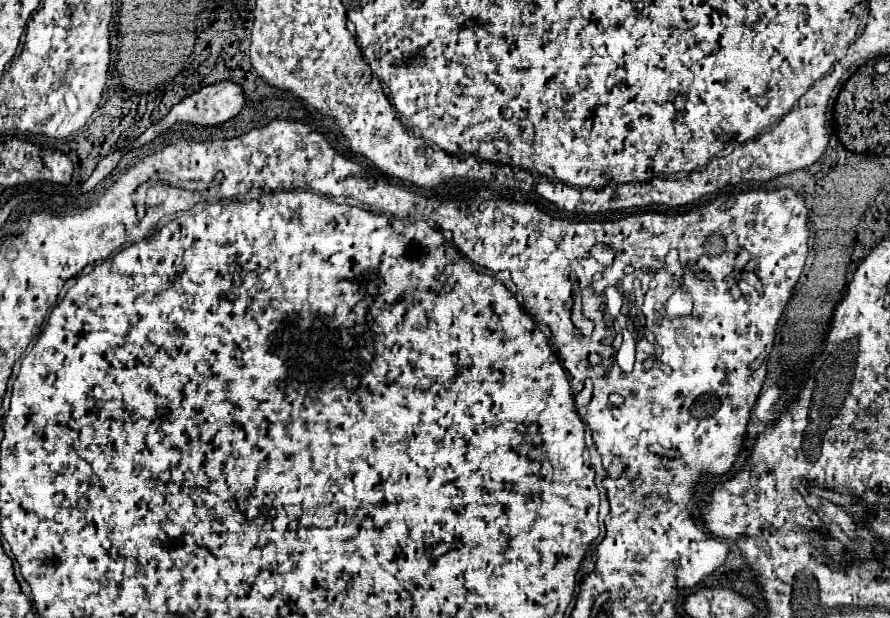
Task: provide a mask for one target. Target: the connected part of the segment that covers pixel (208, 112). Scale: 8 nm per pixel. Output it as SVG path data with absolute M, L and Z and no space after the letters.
M227 80L227 82L219 82L219 84L205 86L205 88L201 88L199 92L187 96L187 98L185 98L183 102L179 102L177 106L173 106L171 112L169 112L159 124L151 126L151 128L137 140L137 146L153 142L159 134L163 134L165 130L169 130L175 122L187 122L187 124L195 124L195 126L217 126L217 124L223 124L223 122L227 122L229 118L233 118L233 116L239 114L243 102L245 102L245 100L243 100L243 90L241 90L241 86L237 86L235 82L229 82L229 80Z

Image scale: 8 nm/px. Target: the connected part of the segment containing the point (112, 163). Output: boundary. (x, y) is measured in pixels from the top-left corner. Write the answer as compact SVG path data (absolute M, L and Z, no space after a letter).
M109 154L109 156L105 156L105 158L97 164L97 168L93 170L93 174L81 185L81 193L84 194L89 192L89 190L93 190L93 188L117 166L117 162L119 162L119 154Z

